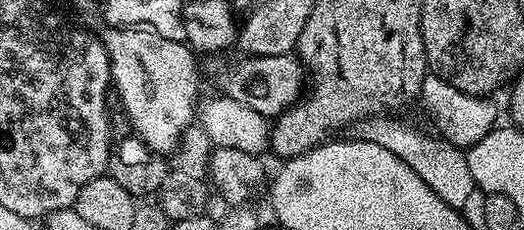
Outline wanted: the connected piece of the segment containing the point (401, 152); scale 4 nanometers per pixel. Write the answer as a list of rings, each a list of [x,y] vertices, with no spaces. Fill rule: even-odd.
[[[387,115],[364,117],[353,122],[345,129],[345,137],[359,142],[381,145],[387,151],[393,152],[404,163],[409,164],[418,176],[430,185],[440,199],[456,209],[463,209],[464,204],[476,192],[476,185],[470,173],[467,153],[441,136],[424,134],[406,124],[396,122]]]

